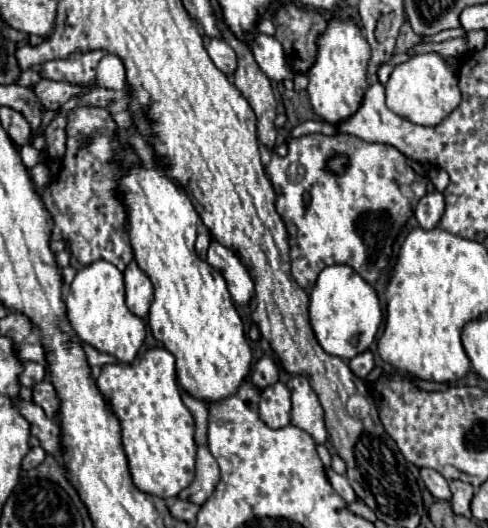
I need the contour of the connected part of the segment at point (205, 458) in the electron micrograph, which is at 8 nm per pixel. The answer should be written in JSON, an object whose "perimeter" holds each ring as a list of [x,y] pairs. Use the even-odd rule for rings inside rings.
{"perimeter":[[[205,445],[197,447],[197,457],[195,457],[195,479],[193,483],[179,493],[181,499],[189,499],[197,505],[203,505],[207,497],[213,493],[215,485],[219,483],[219,467],[213,455]]]}

